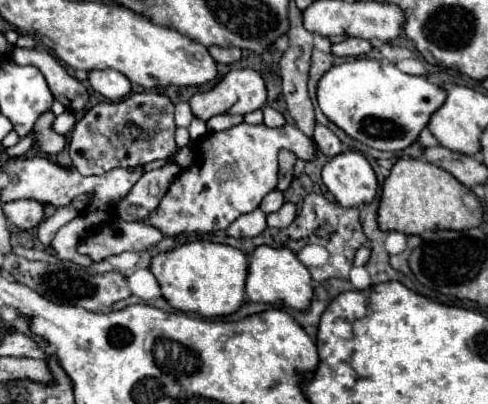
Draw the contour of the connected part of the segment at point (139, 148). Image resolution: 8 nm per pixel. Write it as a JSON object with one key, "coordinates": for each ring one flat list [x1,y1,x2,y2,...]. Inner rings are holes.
{"coordinates":[[135,93,119,103,99,103,91,107,71,131,69,155,73,167,81,175,103,175,115,167,133,169,171,155,175,155,175,163,181,169,187,169,191,163,195,163,195,143,191,141,187,147,177,151,175,129,173,103,167,95]]}

